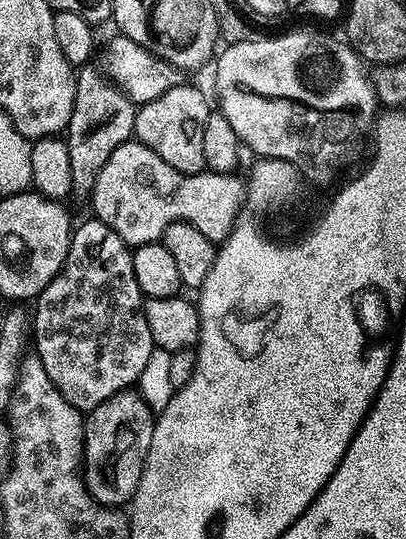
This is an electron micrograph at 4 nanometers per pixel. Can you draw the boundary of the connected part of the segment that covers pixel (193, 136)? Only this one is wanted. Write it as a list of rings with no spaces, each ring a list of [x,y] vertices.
[[[183,83],[164,91],[160,99],[152,99],[147,105],[137,106],[134,114],[134,137],[148,146],[168,167],[176,167],[176,171],[181,173],[201,173],[206,169],[206,160],[204,159],[204,123],[208,123],[212,105],[206,102],[206,97],[194,85]]]

